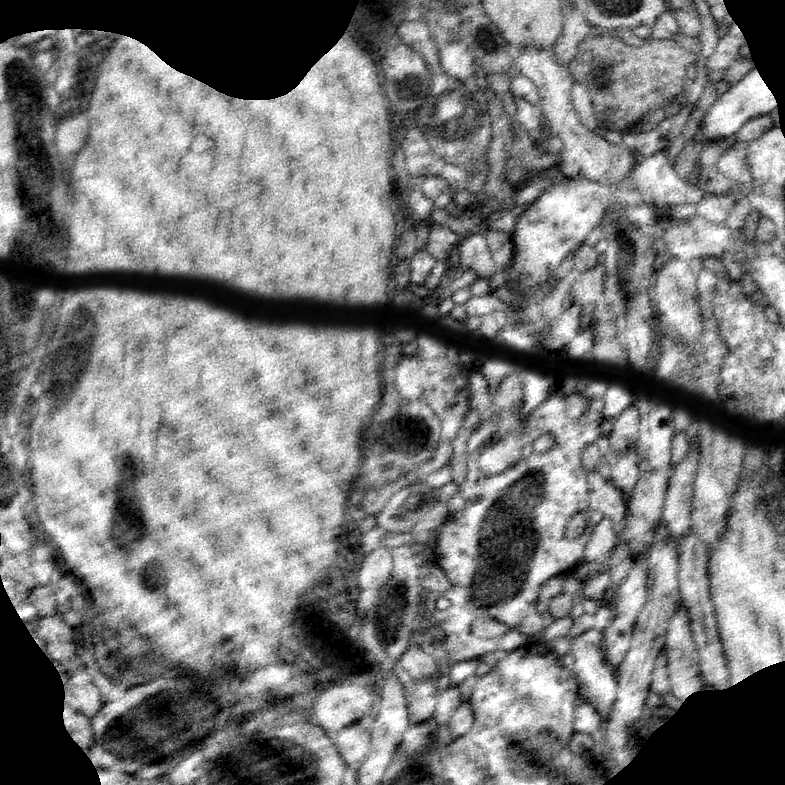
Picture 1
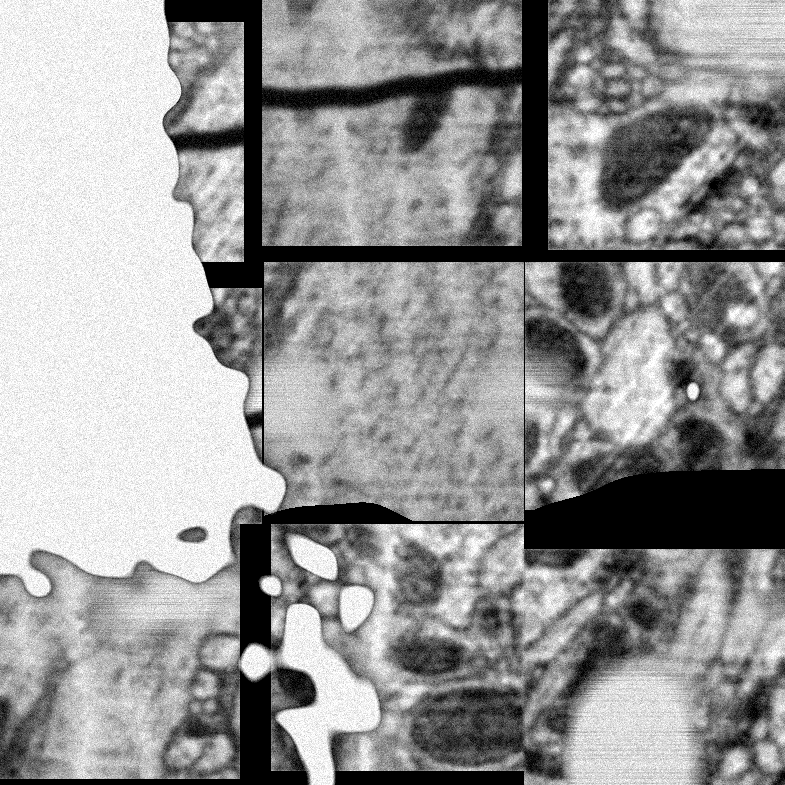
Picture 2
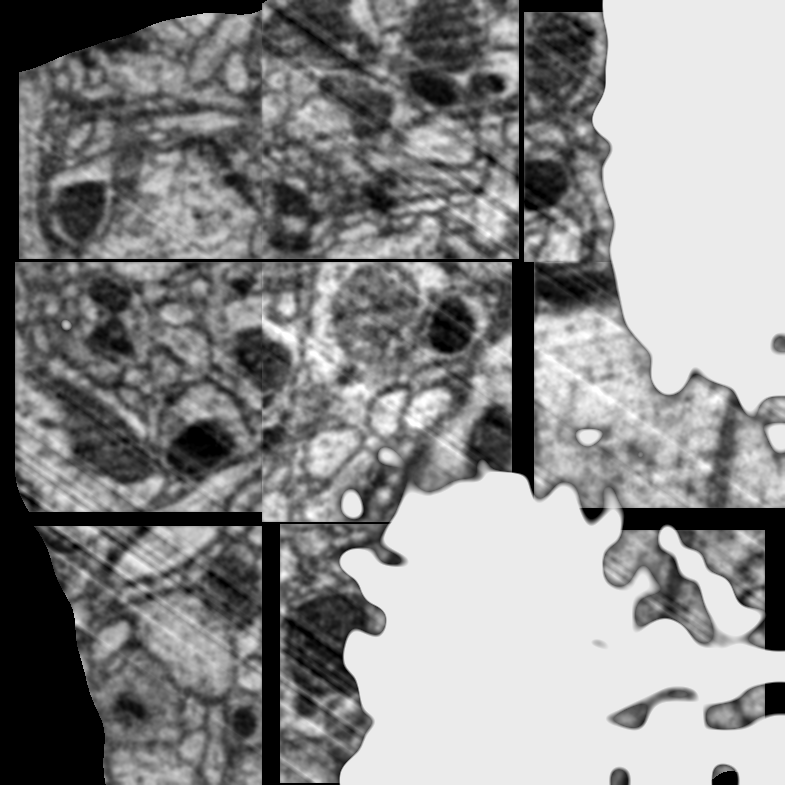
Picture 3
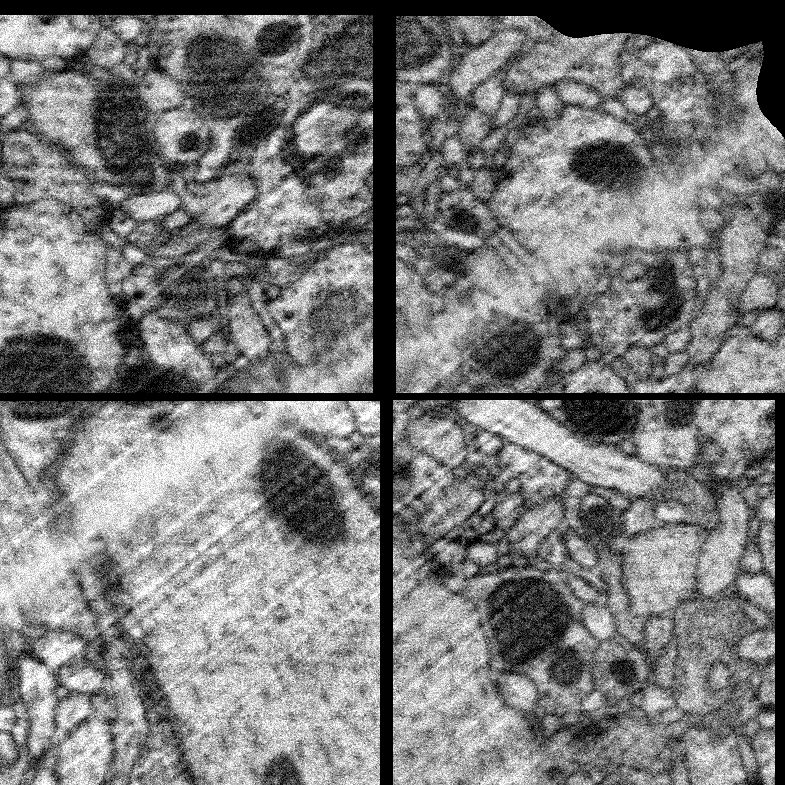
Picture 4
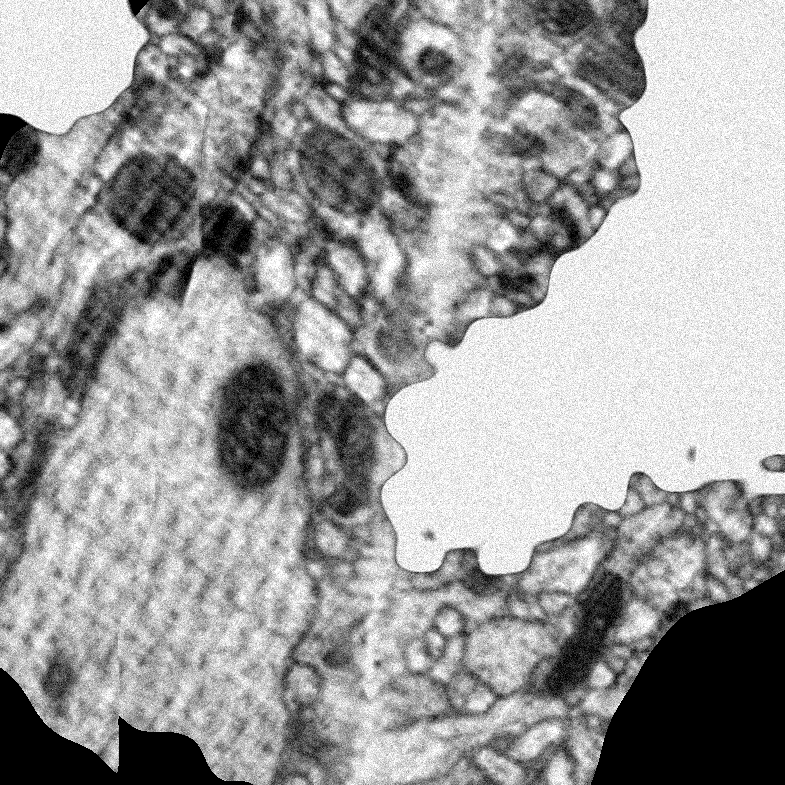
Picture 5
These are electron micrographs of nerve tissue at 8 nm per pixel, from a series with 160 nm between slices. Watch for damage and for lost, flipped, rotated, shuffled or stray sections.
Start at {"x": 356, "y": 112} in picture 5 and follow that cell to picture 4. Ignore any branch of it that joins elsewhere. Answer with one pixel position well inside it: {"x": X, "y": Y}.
{"x": 229, "y": 194}

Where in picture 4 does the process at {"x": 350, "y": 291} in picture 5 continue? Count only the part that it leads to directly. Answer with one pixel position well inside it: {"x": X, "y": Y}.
{"x": 252, "y": 340}

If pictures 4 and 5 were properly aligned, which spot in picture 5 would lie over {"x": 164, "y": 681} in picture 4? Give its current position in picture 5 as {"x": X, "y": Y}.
{"x": 35, "y": 507}

